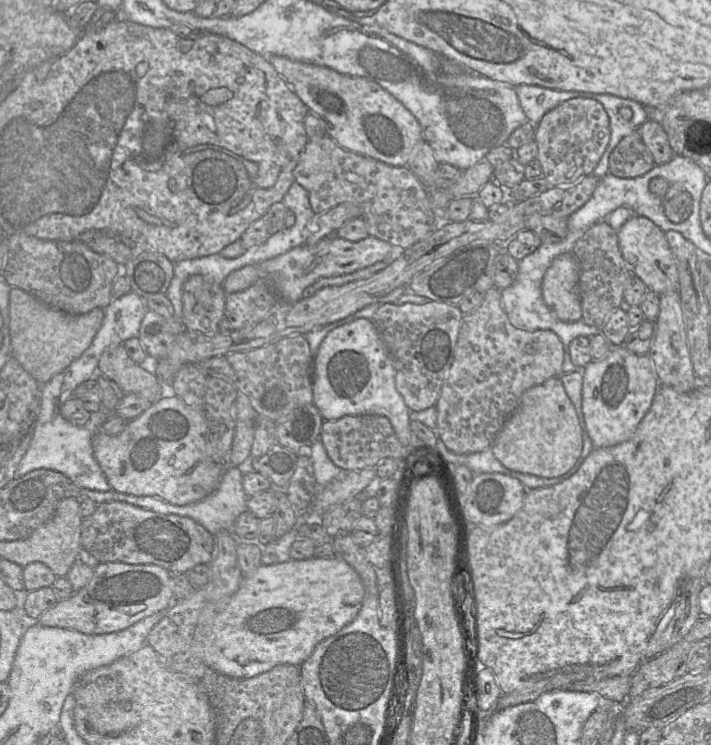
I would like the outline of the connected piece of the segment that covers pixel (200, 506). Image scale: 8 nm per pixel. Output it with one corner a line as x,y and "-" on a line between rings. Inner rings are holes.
228,465
222,476
221,482
218,488
209,496
204,499
184,505
178,506
170,504
161,499
150,496
135,496
130,494
124,494
115,490
110,491
96,491
82,488
80,492
80,498
89,498
97,504
109,501
125,502
137,507
147,509
159,514
170,515
175,514
183,517
193,519
198,524
202,525
212,535
216,535
220,530
232,530
233,525
237,518
247,510
247,495
242,487
243,474
240,470
233,465

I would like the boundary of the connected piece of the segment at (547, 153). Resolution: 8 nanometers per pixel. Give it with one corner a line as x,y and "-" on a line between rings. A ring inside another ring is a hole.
572,98
547,112
536,125
537,160
551,186
570,186
593,173
610,140
610,120
601,103

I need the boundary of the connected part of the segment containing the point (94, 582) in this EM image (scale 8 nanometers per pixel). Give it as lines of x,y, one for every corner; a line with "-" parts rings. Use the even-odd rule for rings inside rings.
99,563
92,579
69,598
59,600
36,621
43,626
106,634
124,630
141,619
167,610
174,602
171,573
155,564

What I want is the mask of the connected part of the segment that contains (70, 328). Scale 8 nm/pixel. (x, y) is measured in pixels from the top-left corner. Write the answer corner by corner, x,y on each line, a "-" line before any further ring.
17,287
9,292
10,356
40,385
65,370
91,345
101,328
104,309
95,308
86,314
72,315
52,308

